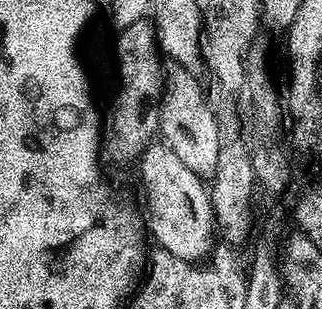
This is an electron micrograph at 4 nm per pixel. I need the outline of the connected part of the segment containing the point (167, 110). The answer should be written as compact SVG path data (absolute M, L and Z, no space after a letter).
M169 62L164 70L164 85L157 106L159 136L186 167L200 176L209 176L216 170L220 153L220 128L212 106L208 104L203 84L200 85L192 75L194 73L181 63Z

